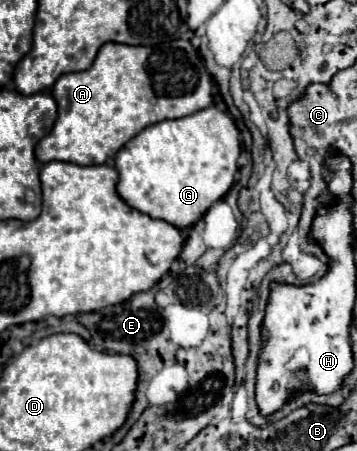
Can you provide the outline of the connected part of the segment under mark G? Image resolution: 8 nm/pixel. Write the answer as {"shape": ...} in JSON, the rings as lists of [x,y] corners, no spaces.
{"shape":[[[206,107],[188,117],[166,119],[154,123],[130,139],[114,157],[114,169],[118,171],[116,191],[136,211],[162,219],[178,229],[186,229],[204,217],[204,211],[220,201],[234,183],[240,157],[240,133],[234,121],[218,107]]]}

